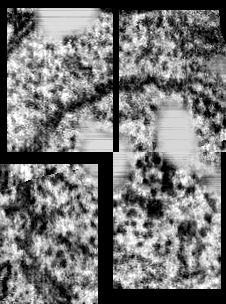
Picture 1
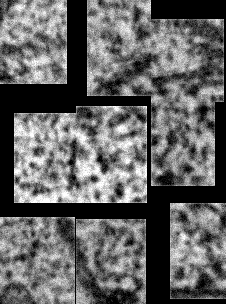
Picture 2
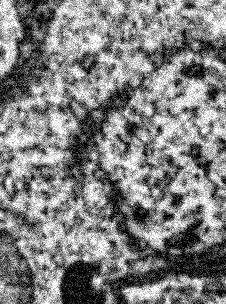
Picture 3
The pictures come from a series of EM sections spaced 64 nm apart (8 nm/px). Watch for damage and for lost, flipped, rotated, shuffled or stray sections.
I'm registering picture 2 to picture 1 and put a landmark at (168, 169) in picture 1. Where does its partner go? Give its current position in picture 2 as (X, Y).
(177, 148)

